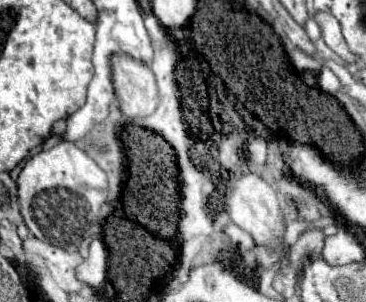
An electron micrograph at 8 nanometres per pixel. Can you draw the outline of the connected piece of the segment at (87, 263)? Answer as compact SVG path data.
M95 238L89 246L89 256L83 260L83 264L77 268L77 274L83 282L99 286L107 278L107 246L103 240Z

